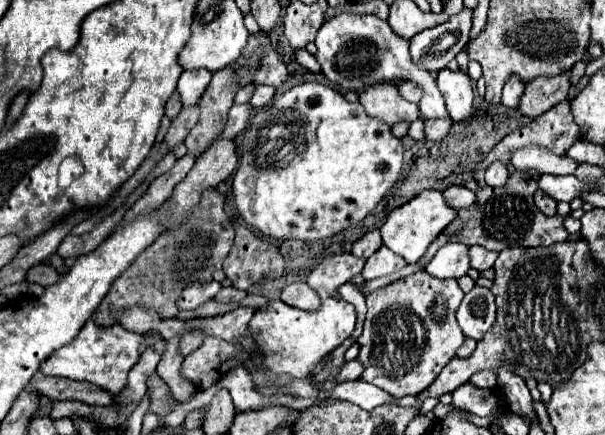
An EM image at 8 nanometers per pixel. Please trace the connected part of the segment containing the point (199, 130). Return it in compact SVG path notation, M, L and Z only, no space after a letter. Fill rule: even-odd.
M225 68L221 72L215 72L209 88L199 100L199 108L201 108L199 122L185 138L187 154L199 158L223 134L233 98L235 98L235 90L233 90L231 70Z

